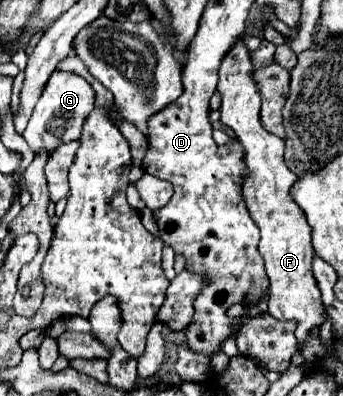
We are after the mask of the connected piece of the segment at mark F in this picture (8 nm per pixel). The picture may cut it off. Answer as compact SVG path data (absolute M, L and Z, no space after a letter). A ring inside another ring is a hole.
M239 40L233 46L233 50L223 58L219 70L217 92L221 92L223 96L219 112L221 112L221 122L233 128L237 140L243 144L245 164L251 170L249 178L245 178L243 184L243 196L251 218L261 230L259 252L265 260L267 276L271 282L267 312L275 320L295 320L297 322L295 338L299 340L299 346L303 346L303 342L307 342L307 338L311 336L311 330L321 328L321 324L327 320L327 312L311 270L311 260L313 260L311 228L307 224L303 210L295 204L289 192L291 186L297 182L297 176L285 166L283 160L285 142L261 126L259 120L261 96L251 72L253 72L253 64L249 60L249 50Z

